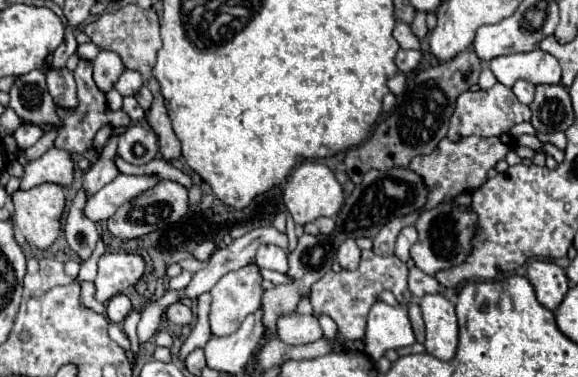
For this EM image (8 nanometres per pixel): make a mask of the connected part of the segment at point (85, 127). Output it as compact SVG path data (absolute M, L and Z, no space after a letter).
M82 61L78 63L78 69L74 71L76 83L78 83L78 107L72 113L64 113L62 109L58 109L60 117L64 117L64 127L58 129L58 139L56 139L56 147L60 149L68 149L70 153L84 153L92 147L92 139L98 133L100 127L104 127L106 123L110 123L114 129L118 127L128 127L132 121L124 111L110 111L106 105L106 95L100 93L100 89L96 89L96 83L92 79L92 63Z

